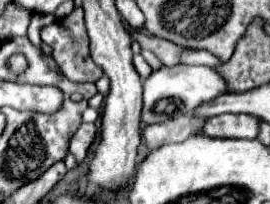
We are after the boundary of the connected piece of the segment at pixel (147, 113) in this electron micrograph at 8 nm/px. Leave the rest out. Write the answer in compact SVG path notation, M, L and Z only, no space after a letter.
M177 64L171 68L163 66L163 68L151 72L151 76L143 84L143 116L141 116L141 120L145 124L157 124L157 122L171 120L179 114L191 116L197 106L211 102L217 96L227 94L227 92L229 90L227 90L225 78L209 66L187 66L187 64Z

